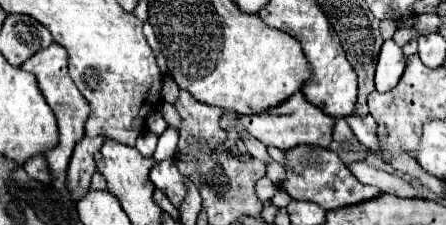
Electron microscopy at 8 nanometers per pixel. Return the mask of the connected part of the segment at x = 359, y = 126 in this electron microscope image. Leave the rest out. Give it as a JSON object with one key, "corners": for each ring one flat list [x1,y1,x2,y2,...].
{"corners":[[349,115,347,117,347,123,349,123,349,127,353,129,353,133,355,133,355,137,359,139,359,143,363,143,367,149,373,149,373,153,375,155,383,155,379,149,377,149,377,123,375,123,375,119,371,117,371,115,367,115,367,117,363,117,363,119,359,119,359,117,353,117,353,115]]}

